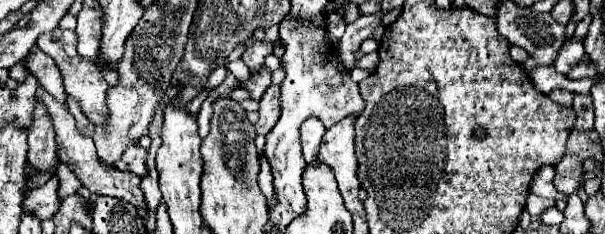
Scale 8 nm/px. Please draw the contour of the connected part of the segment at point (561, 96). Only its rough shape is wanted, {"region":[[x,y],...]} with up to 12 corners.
{"region":[[551,90],[549,98],[567,108],[573,106],[573,94],[567,90]]}

